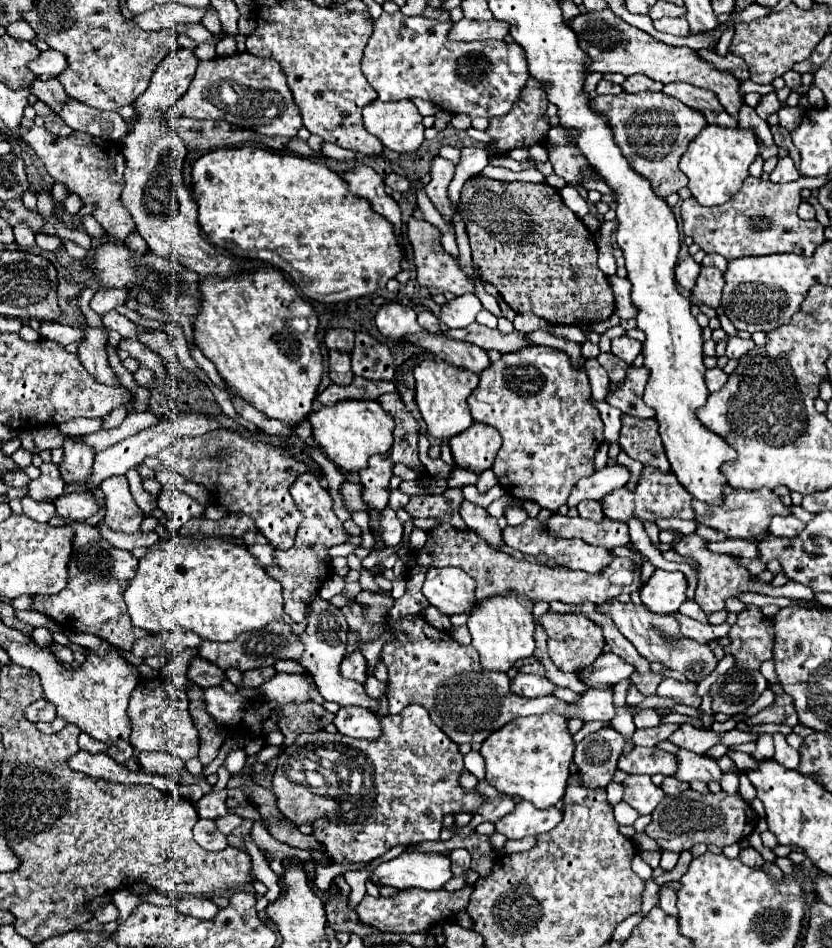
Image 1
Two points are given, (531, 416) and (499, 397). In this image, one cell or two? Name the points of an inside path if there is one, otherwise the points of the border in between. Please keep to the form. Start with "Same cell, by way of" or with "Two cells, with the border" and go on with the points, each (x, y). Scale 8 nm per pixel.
Same cell, by way of (500, 393)

